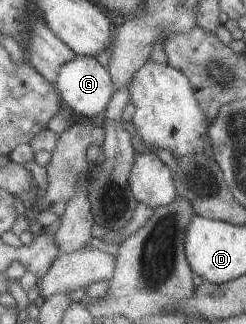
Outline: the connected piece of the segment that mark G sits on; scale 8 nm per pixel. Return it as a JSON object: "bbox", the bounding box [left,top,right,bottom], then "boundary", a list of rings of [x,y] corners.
{"bbox":[53,55,115,121],"boundary":[[[73,55],[72,60],[65,62],[58,69],[53,86],[60,100],[84,121],[90,121],[97,114],[102,113],[115,91],[108,71],[94,57],[84,55]]]}

